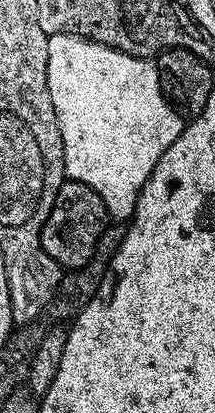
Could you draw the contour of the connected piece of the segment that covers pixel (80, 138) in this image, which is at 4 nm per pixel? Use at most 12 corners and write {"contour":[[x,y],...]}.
{"contour":[[51,33],[65,176],[129,218],[182,134],[153,60]]}

